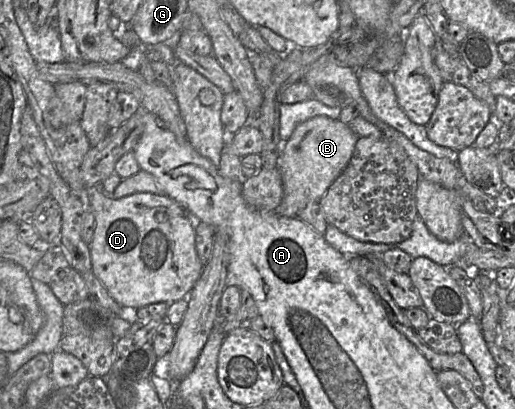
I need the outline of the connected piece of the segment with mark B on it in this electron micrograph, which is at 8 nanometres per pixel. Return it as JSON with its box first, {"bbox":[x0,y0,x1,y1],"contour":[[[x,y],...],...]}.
{"bbox":[275,116,358,217],"contour":[[[315,116],[299,123],[289,139],[282,144],[282,151],[277,158],[276,168],[282,180],[283,197],[275,212],[286,217],[298,217],[298,212],[304,209],[309,203],[319,202],[329,186],[347,166],[358,137],[347,124],[342,123],[338,119],[330,119],[326,116]]]}

